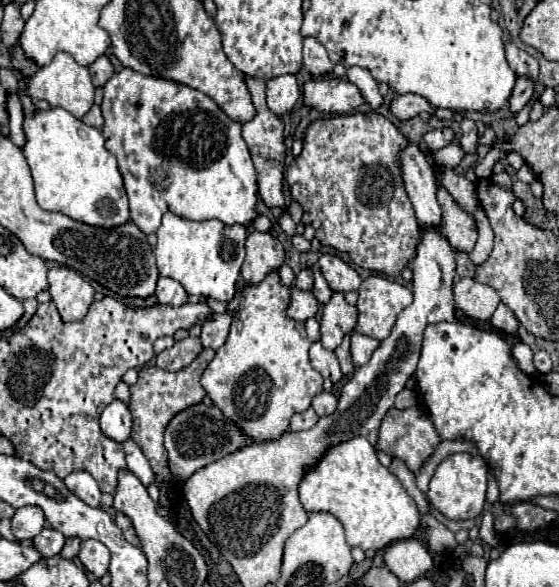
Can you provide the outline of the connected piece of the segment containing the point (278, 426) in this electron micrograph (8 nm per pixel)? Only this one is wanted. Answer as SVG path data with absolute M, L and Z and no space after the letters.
M271 272L261 284L247 286L243 292L235 294L229 302L229 312L237 312L231 322L227 342L215 352L215 358L209 362L207 370L201 376L201 386L213 400L217 408L225 414L225 418L233 420L233 424L247 436L251 442L271 442L277 440L283 432L289 430L289 420L295 412L303 412L311 406L315 394L323 390L323 376L313 370L309 364L309 346L311 340L305 334L303 322L291 320L285 316L285 308L289 302L289 288L279 284L277 272Z

